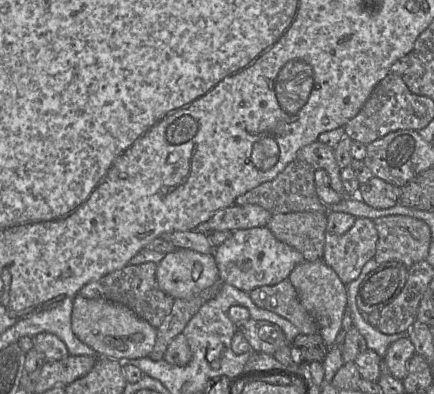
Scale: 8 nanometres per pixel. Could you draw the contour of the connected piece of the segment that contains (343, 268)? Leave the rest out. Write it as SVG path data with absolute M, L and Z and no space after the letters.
M357 218L344 234L326 232L322 260L347 285L358 278L365 263L374 257L377 241L374 221Z

